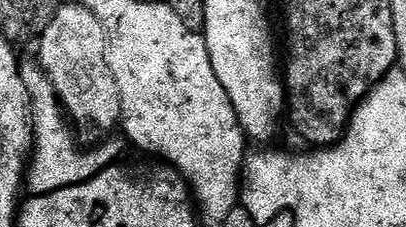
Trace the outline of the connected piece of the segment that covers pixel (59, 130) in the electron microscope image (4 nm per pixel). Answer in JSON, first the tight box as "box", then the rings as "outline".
{"box":[21,60,121,195],"outline":[[[36,60],[21,65],[21,77],[29,92],[33,115],[33,152],[27,166],[27,189],[30,194],[40,195],[68,185],[81,185],[118,160],[121,145],[117,141],[105,141],[102,145],[87,150],[86,153],[77,149],[77,141],[73,138],[72,131],[65,126],[67,117],[63,112],[63,106],[57,100],[49,76]]]}

